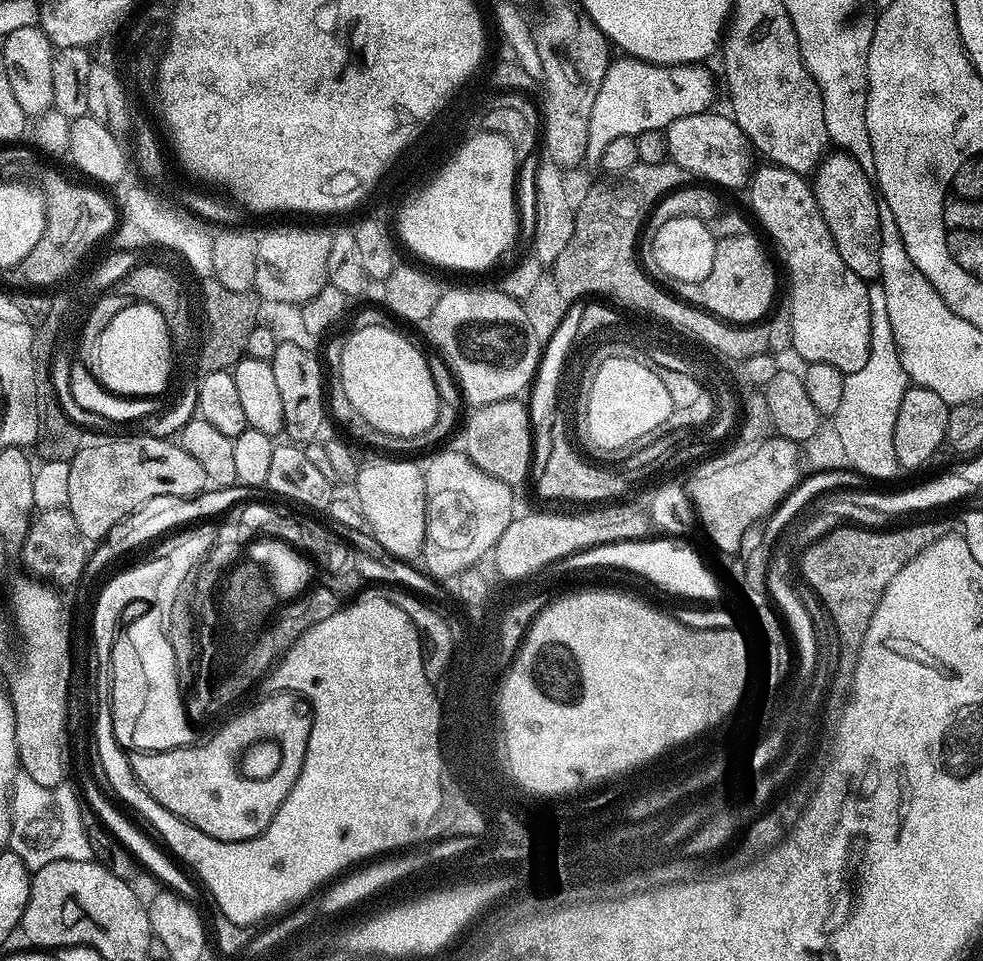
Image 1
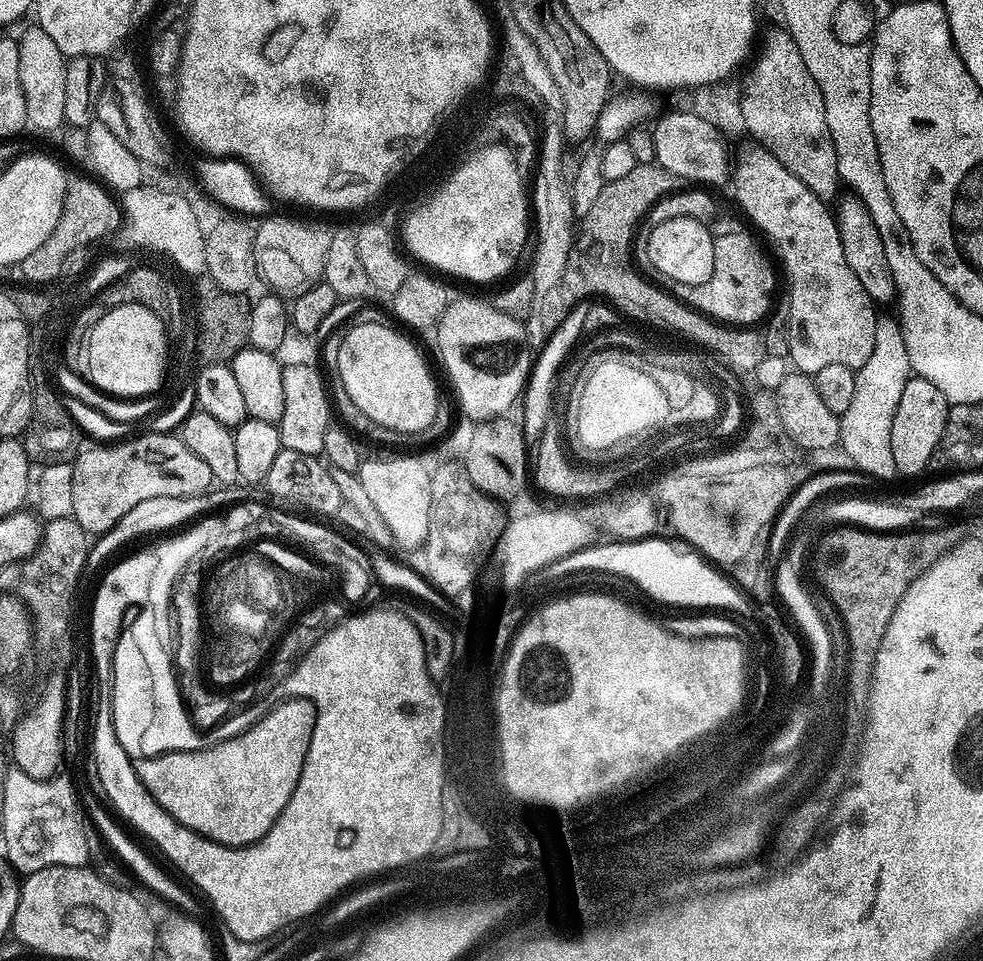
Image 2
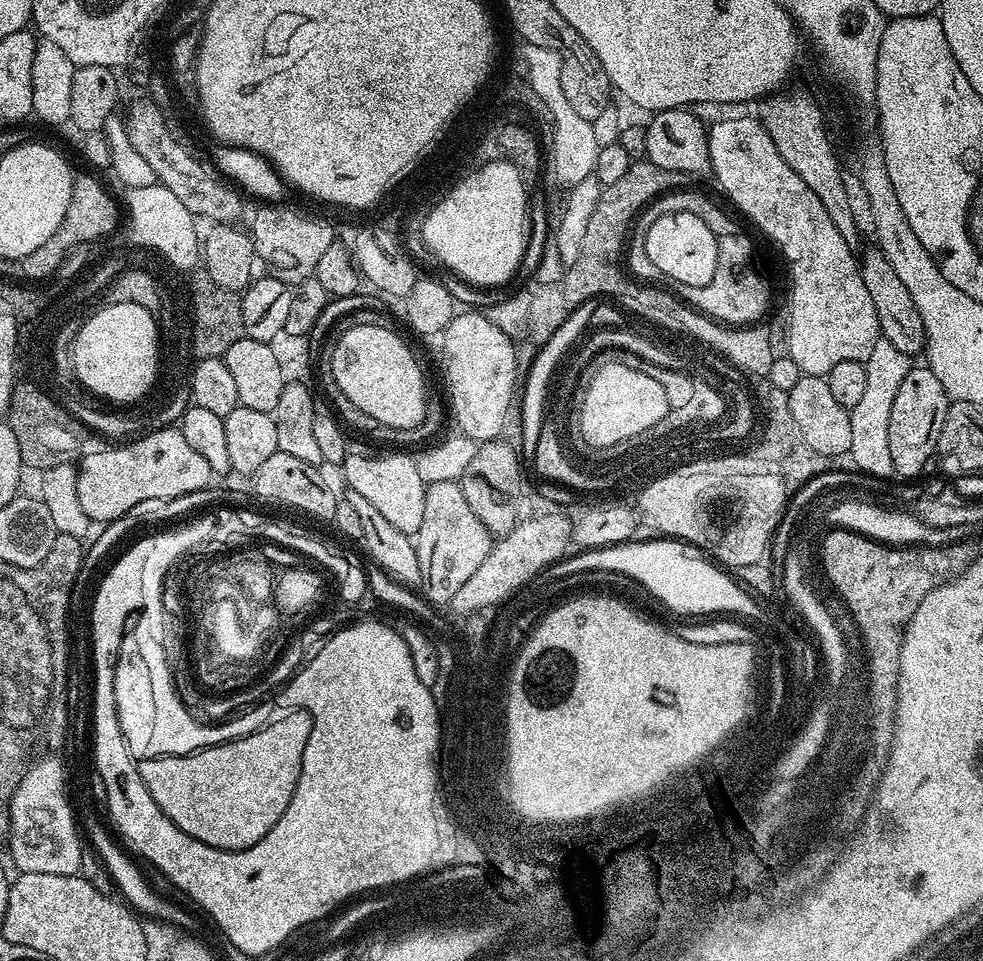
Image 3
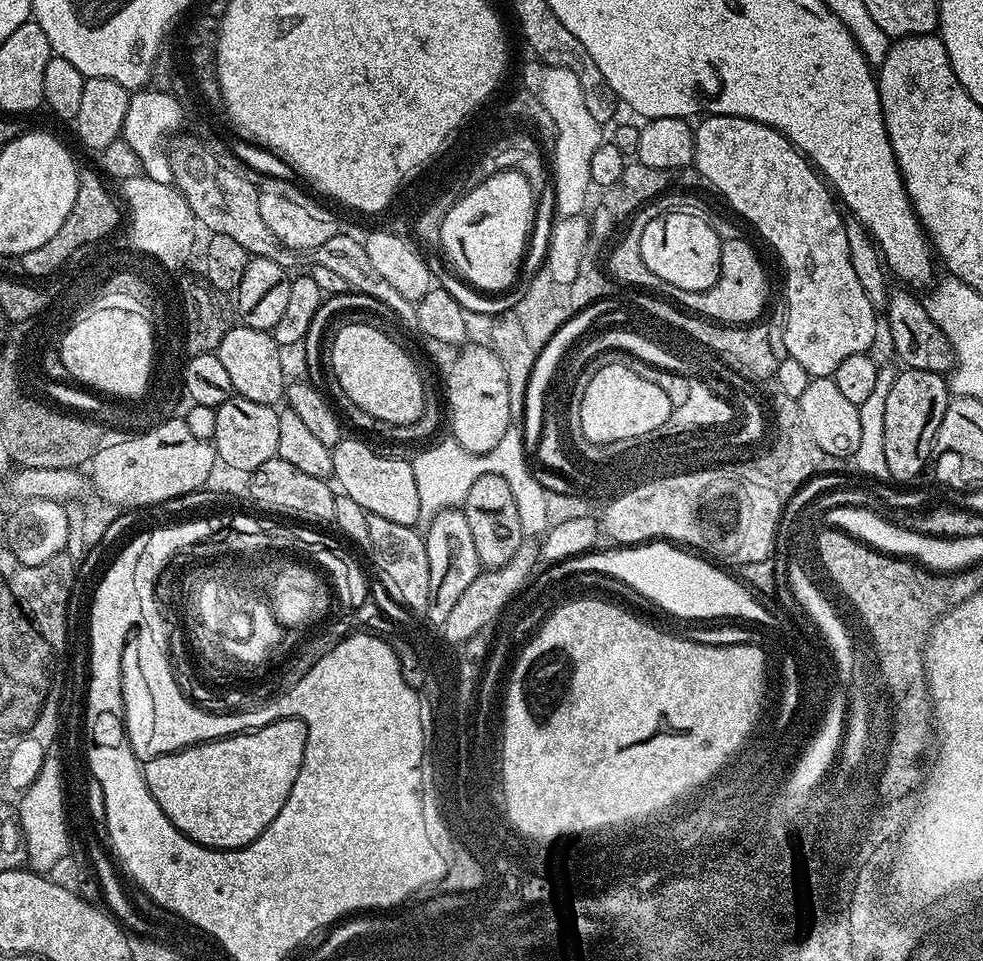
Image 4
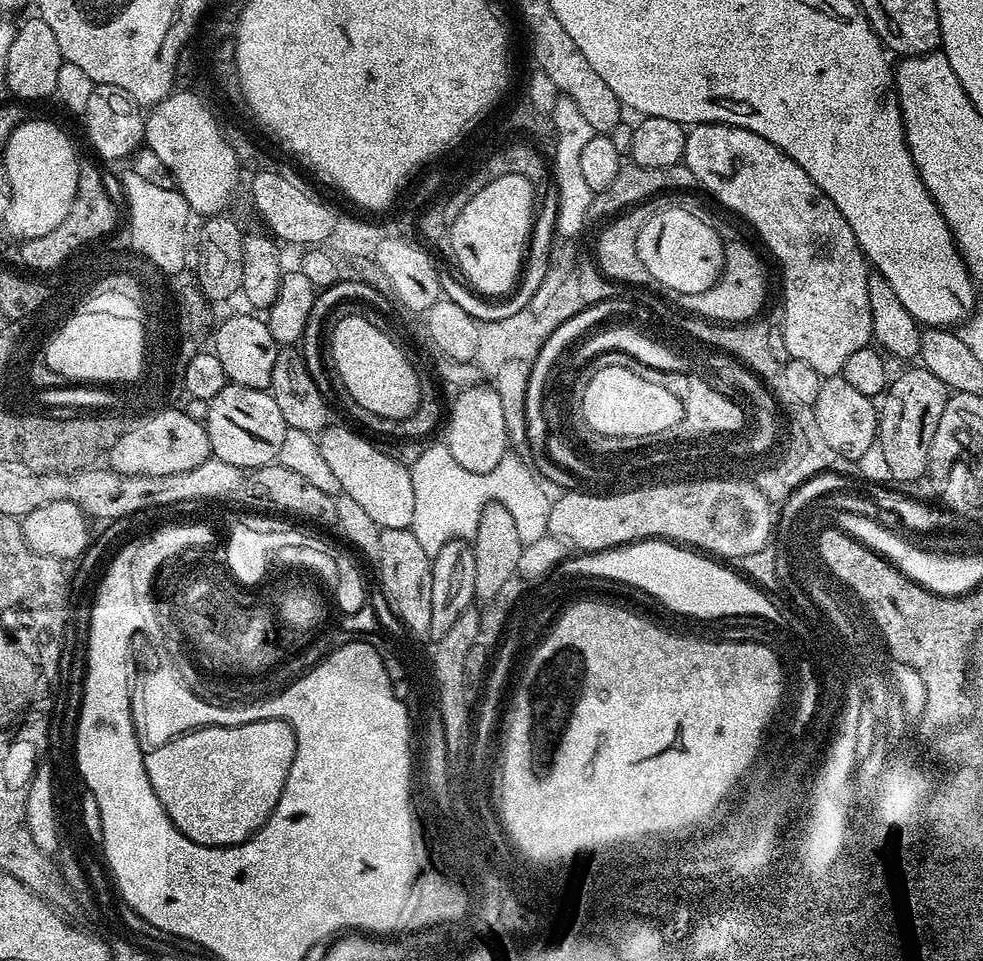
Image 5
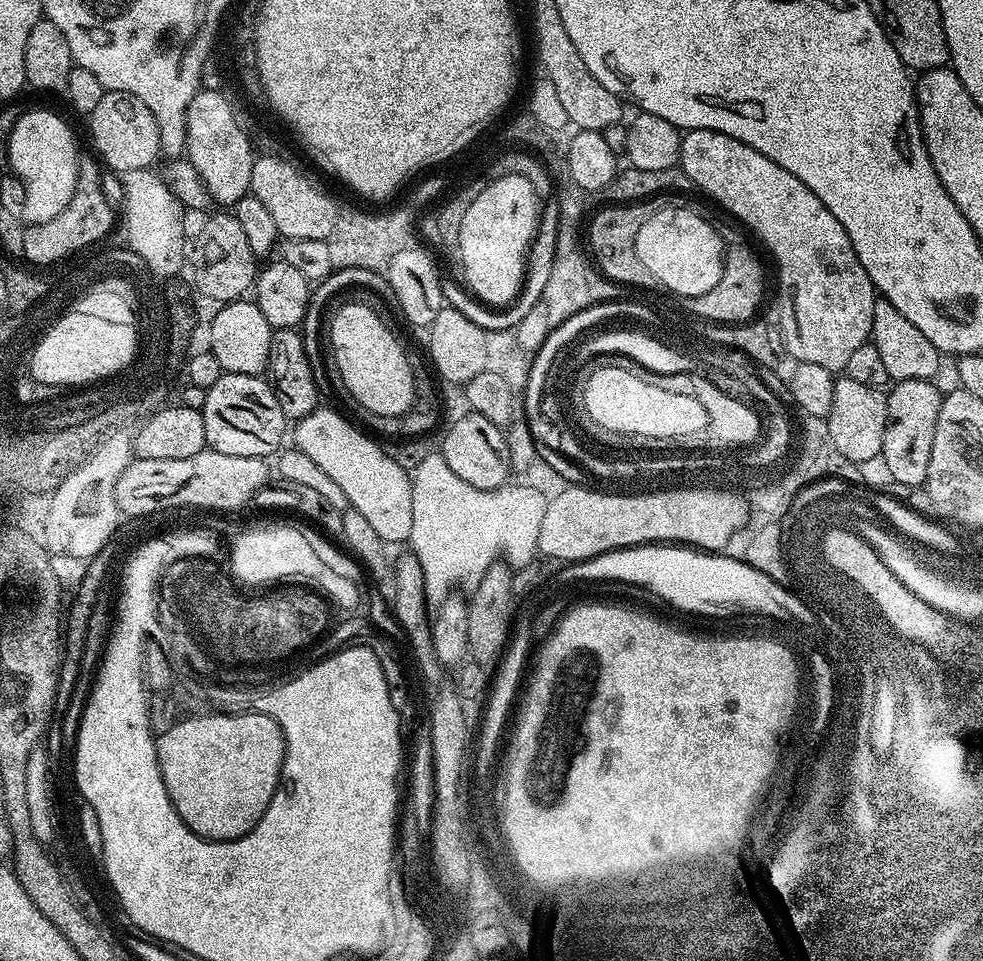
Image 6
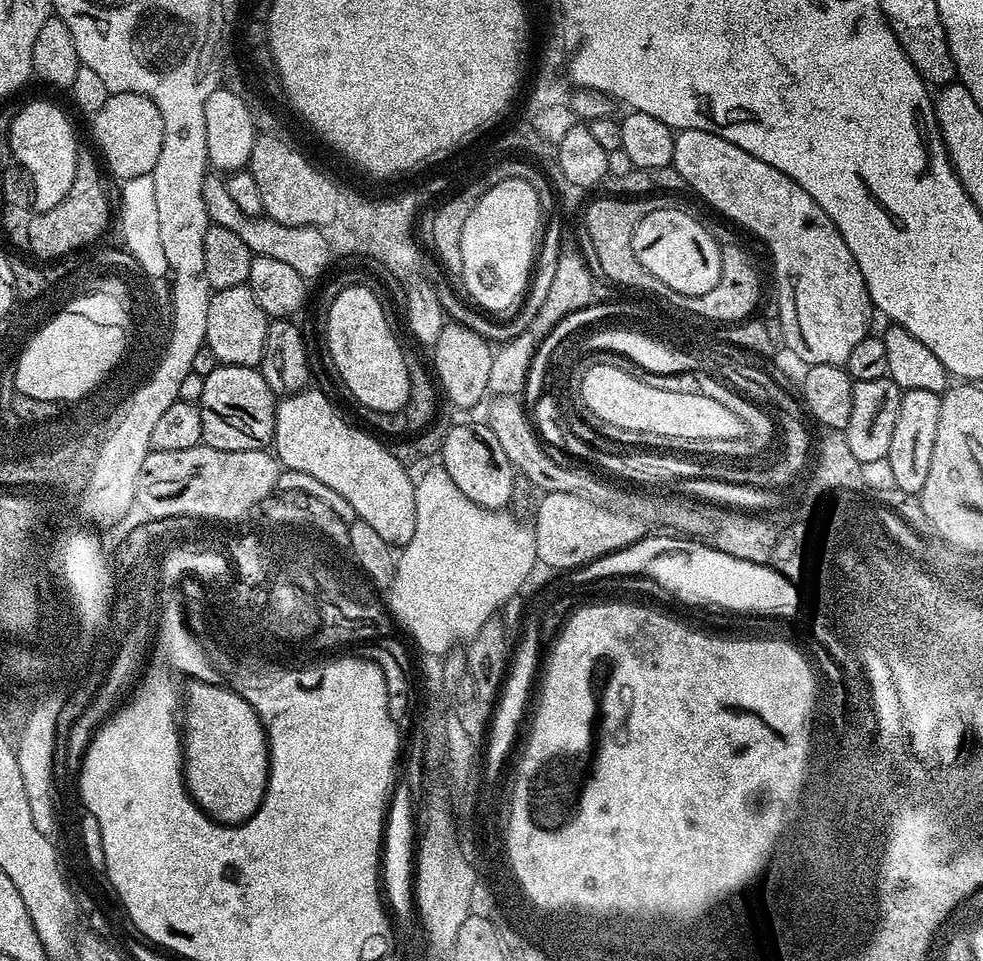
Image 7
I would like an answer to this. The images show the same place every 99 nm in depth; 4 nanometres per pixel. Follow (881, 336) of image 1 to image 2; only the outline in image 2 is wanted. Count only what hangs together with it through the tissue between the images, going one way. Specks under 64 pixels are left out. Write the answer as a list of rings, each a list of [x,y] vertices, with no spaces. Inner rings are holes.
[[[877,315],[874,350],[870,350],[866,366],[855,369],[855,374],[854,399],[846,414],[840,417],[839,445],[848,455],[849,461],[864,475],[877,481],[888,480],[897,475],[894,453],[890,451],[890,426],[894,426],[894,410],[898,410],[902,390],[914,375],[910,366],[910,354],[906,354],[900,322],[895,315]]]

